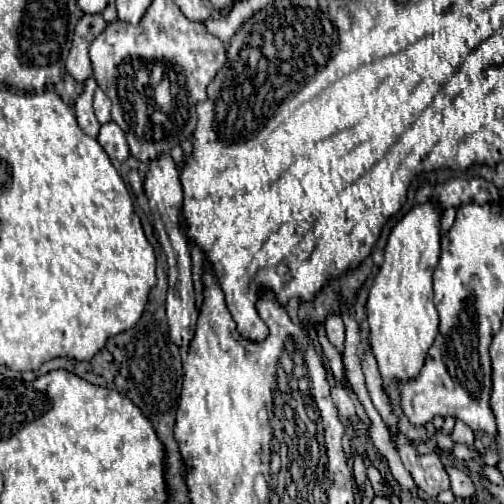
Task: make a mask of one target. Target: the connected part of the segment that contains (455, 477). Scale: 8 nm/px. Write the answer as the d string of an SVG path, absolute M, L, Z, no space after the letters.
M446 465L446 473L448 473L448 479L450 479L450 491L456 497L464 497L466 501L472 501L472 497L476 493L476 487L470 481L470 477L464 471L460 471L456 467L450 467L450 465Z

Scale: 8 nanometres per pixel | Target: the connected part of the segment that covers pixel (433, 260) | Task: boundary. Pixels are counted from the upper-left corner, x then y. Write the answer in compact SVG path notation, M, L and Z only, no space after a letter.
M428 201L428 203L418 203L414 205L394 227L392 227L392 233L388 237L388 243L386 243L386 249L384 249L384 263L380 265L380 271L374 279L374 285L370 289L370 295L368 295L368 325L370 325L370 345L372 345L372 351L376 355L376 361L378 361L378 367L380 367L380 375L384 379L400 379L400 381L408 381L408 379L414 379L418 375L418 371L422 369L422 363L426 359L426 351L430 349L430 345L434 343L434 337L438 333L438 313L436 313L436 307L434 307L434 301L432 301L432 275L434 275L434 269L438 265L438 259L440 259L440 203L438 201Z

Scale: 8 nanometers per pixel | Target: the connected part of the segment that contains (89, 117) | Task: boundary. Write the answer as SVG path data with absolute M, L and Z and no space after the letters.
M90 77L86 79L84 83L84 93L76 99L74 103L74 113L76 113L76 119L78 119L78 125L82 127L82 131L90 137L96 137L98 135L98 129L100 129L100 123L94 115L94 109L92 109L92 95L94 95L94 89L96 89L96 79Z

